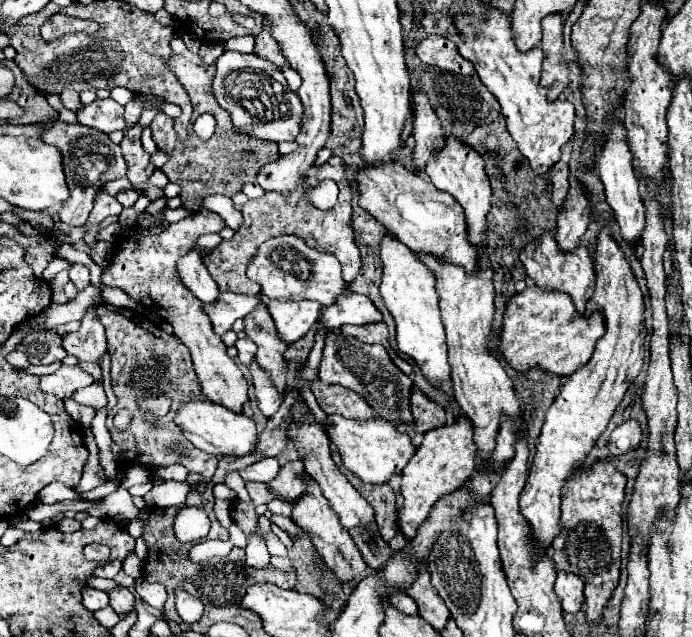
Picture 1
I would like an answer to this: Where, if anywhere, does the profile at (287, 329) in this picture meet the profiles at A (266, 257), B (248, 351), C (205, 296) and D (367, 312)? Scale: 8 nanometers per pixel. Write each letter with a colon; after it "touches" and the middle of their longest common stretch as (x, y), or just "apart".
A: touches (295, 299)
B: apart
C: apart
D: touches (319, 314)

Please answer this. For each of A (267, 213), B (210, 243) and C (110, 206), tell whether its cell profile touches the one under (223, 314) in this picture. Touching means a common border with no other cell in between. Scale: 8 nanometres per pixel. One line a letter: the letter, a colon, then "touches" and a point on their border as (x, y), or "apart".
A: touches (240, 293)
B: apart
C: apart

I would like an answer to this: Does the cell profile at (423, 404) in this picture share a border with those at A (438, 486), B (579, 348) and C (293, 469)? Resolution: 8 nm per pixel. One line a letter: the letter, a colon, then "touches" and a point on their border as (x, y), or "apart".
A: touches (435, 428)
B: apart
C: apart

